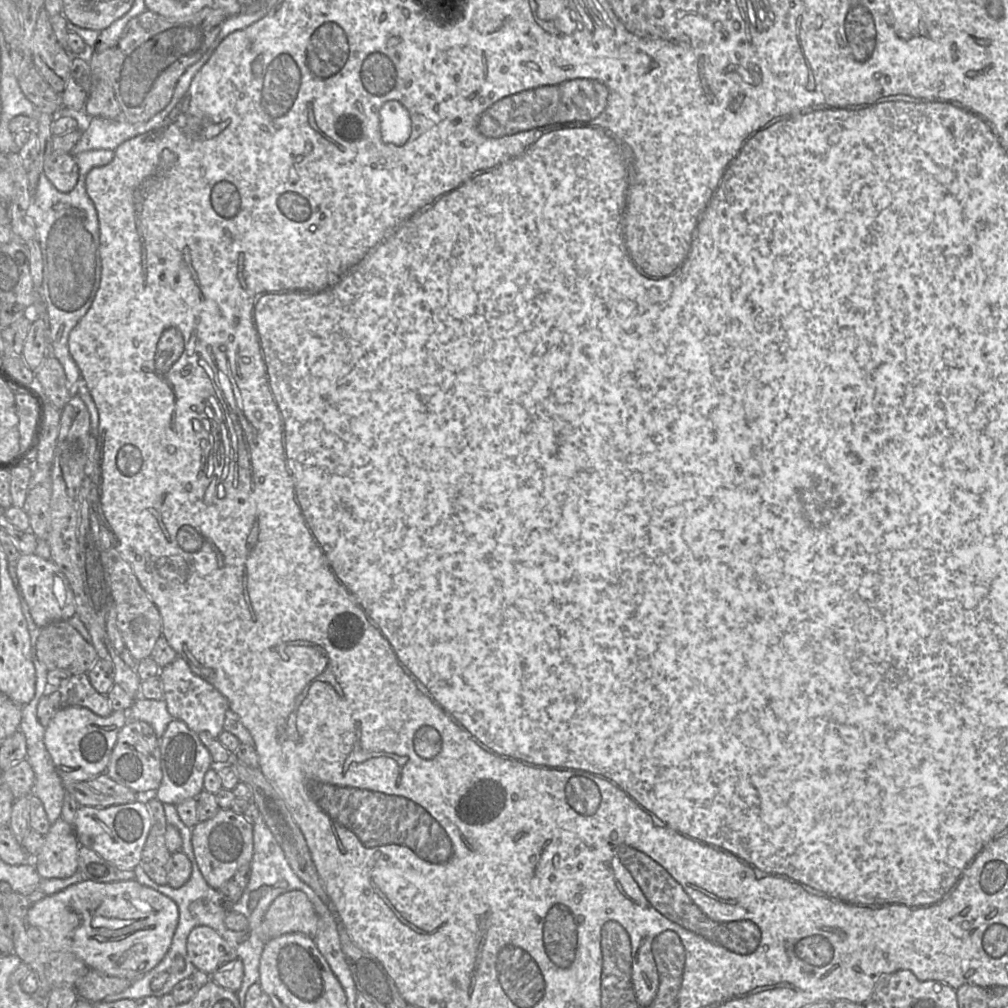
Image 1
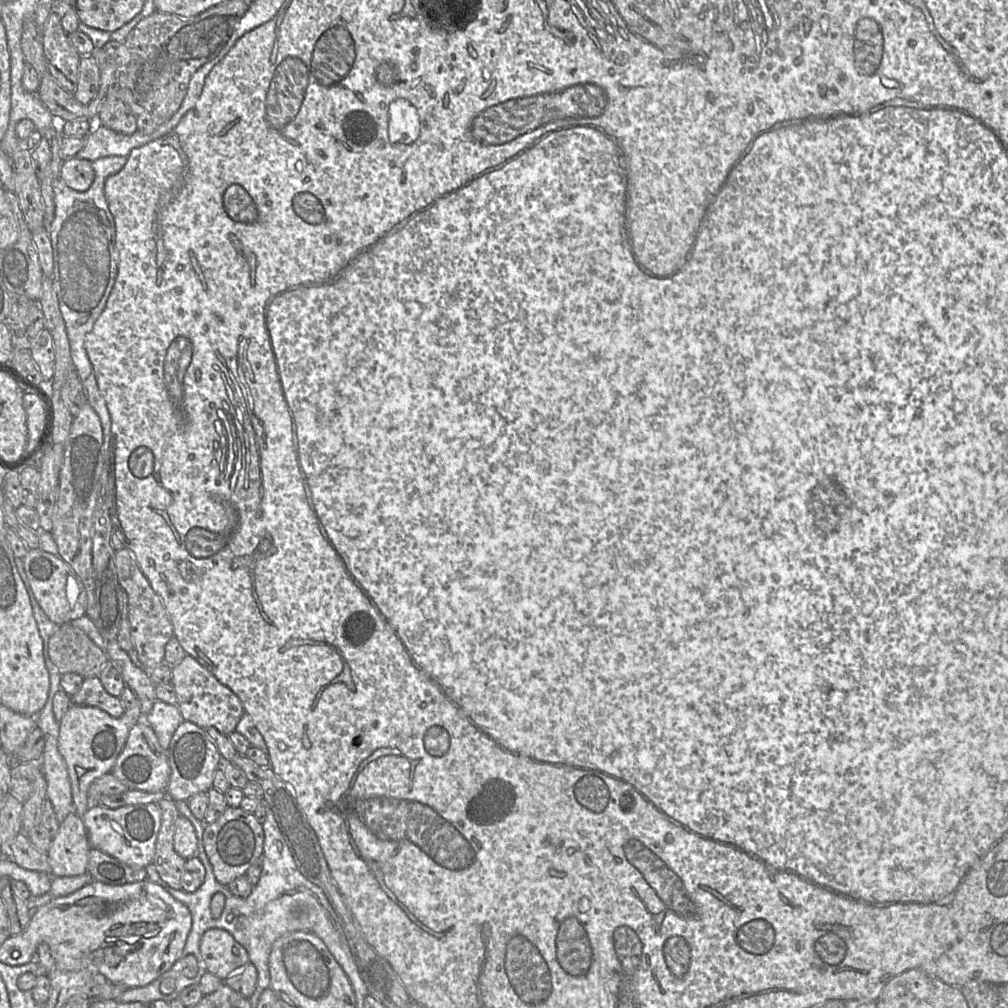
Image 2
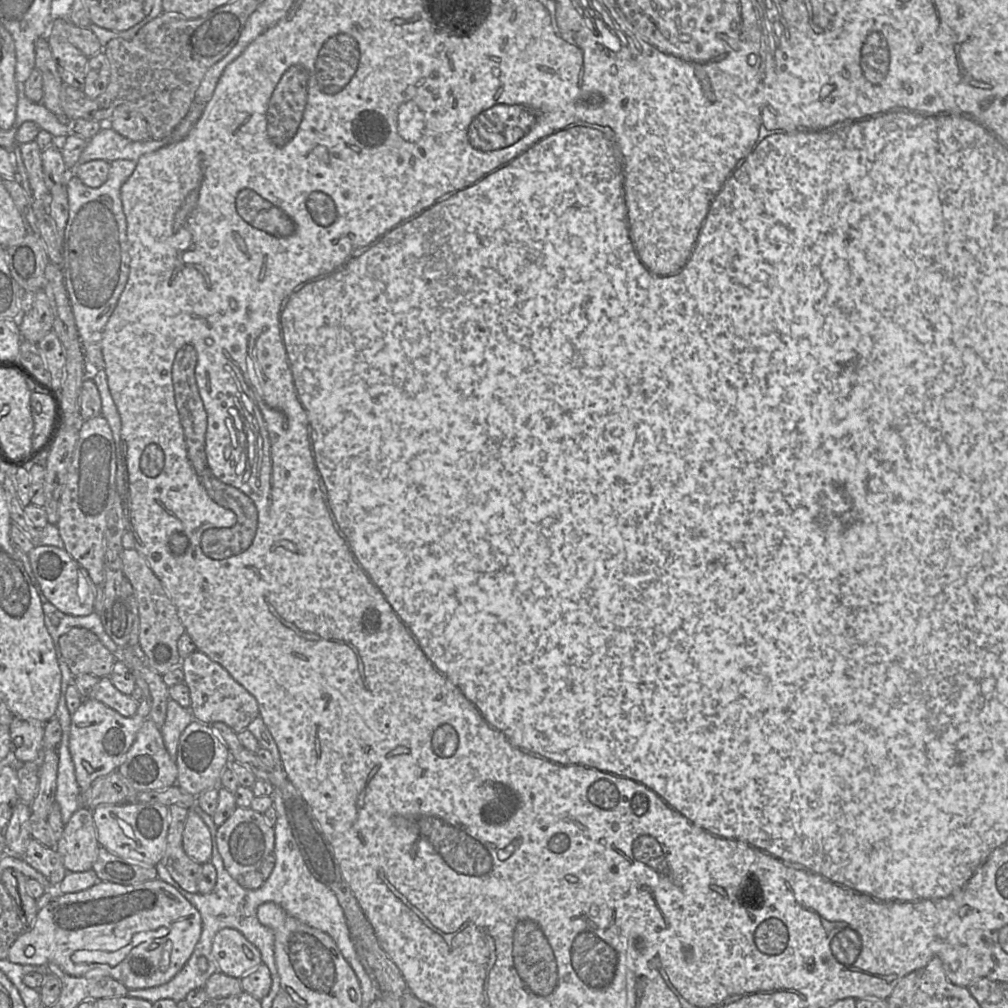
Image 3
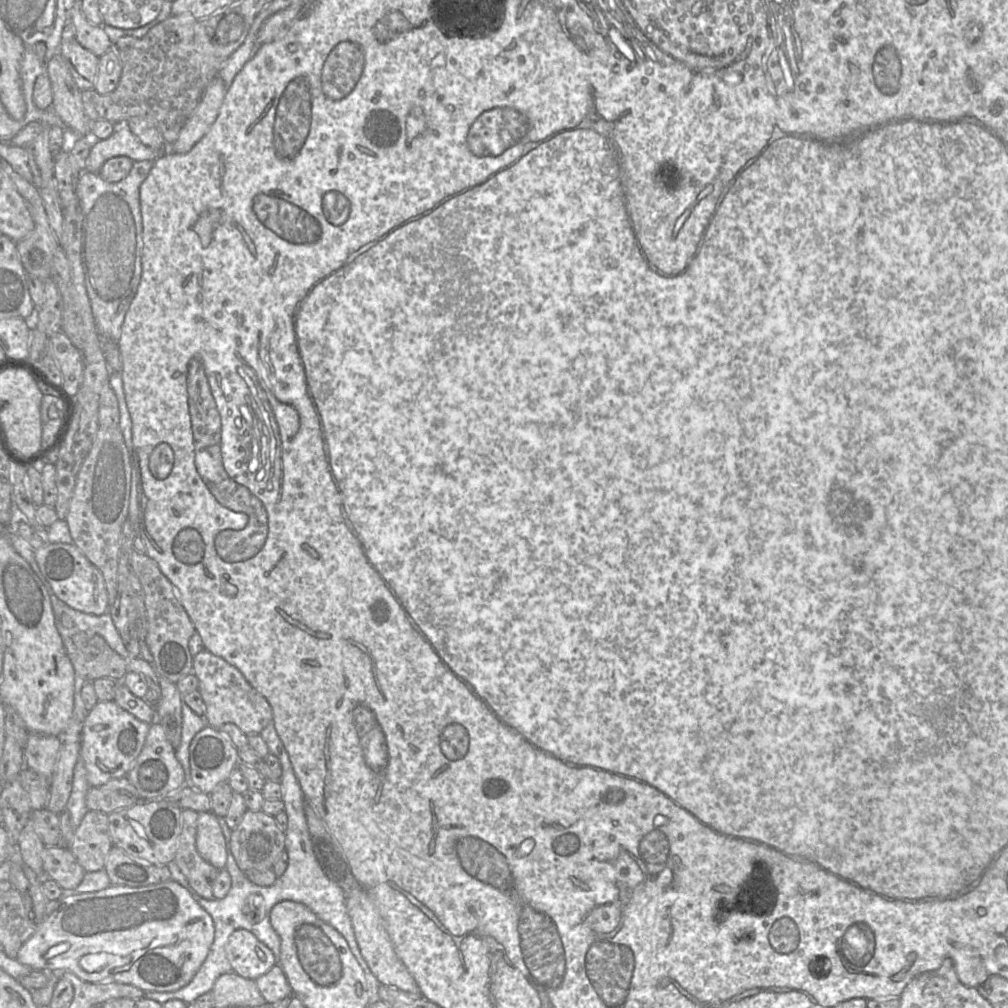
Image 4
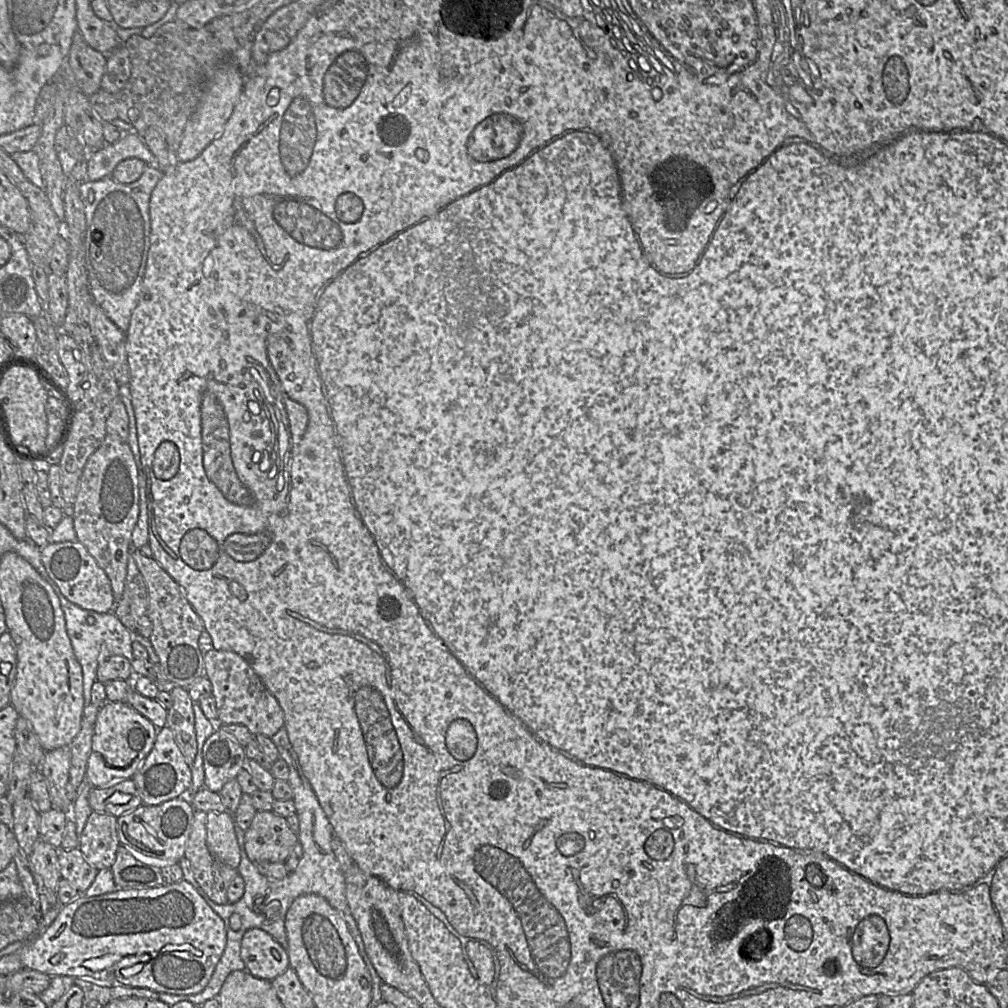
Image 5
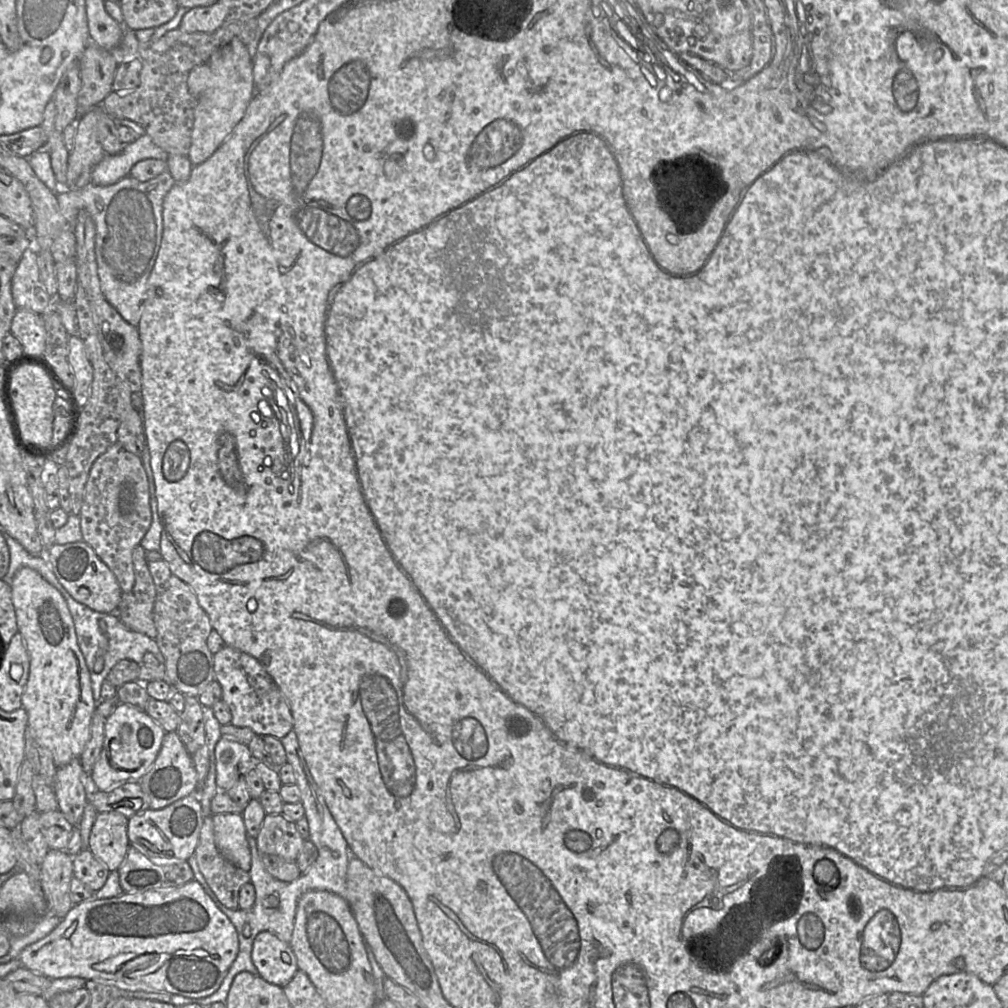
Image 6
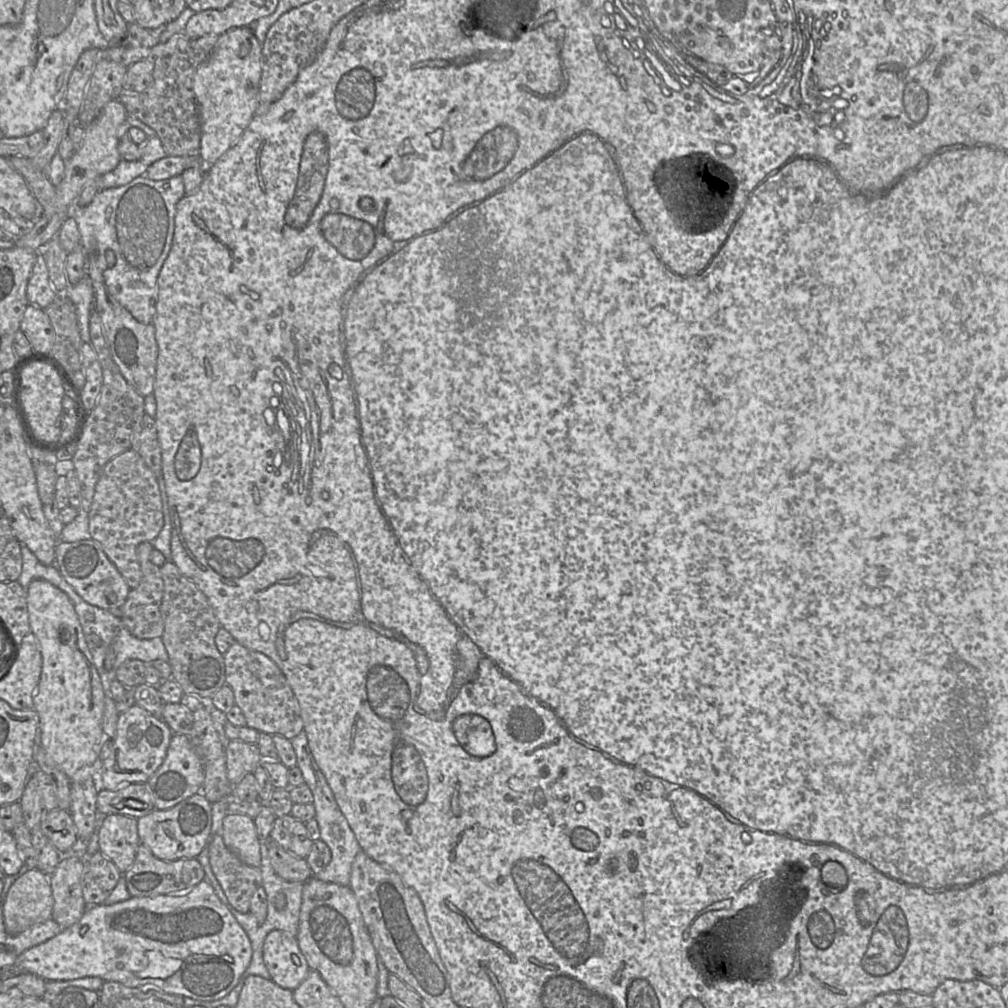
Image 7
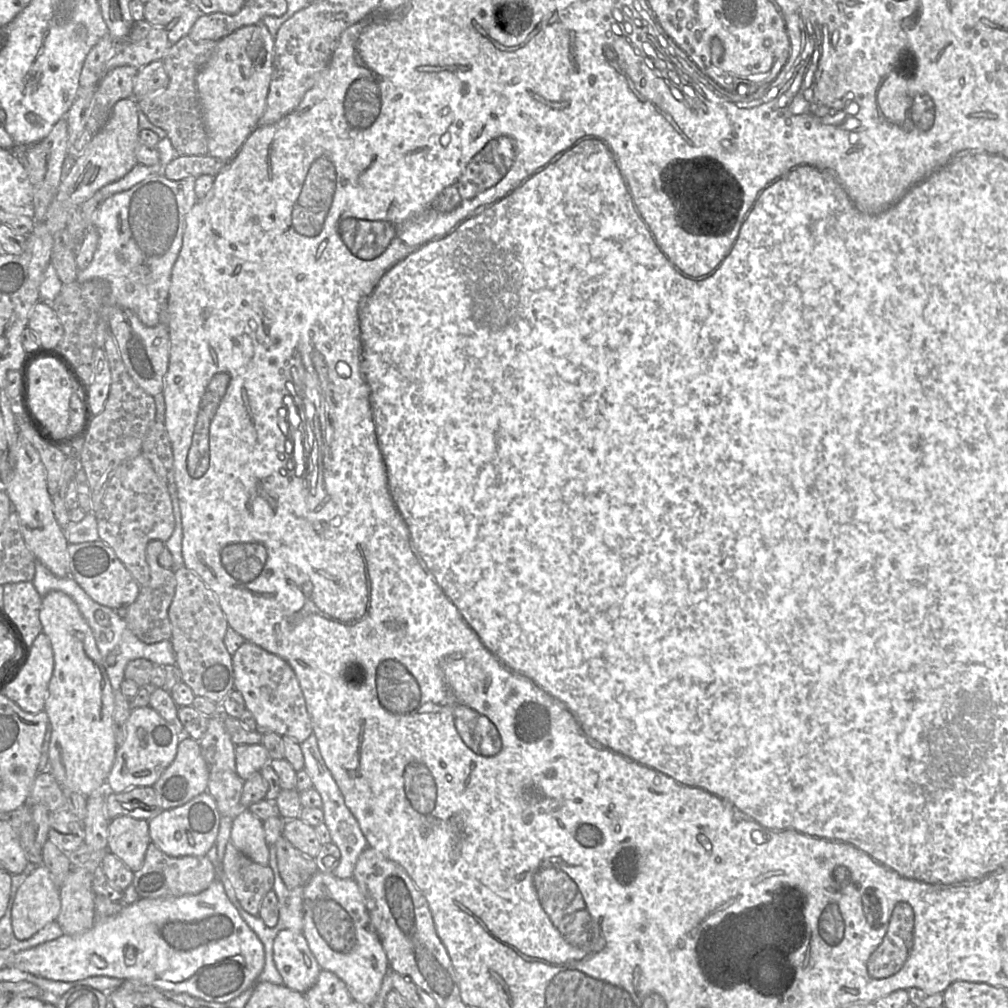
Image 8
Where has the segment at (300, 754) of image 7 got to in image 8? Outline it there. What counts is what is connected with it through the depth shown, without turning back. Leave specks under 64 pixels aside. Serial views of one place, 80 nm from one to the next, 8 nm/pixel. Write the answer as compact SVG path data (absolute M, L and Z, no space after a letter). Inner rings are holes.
M312 734L300 746L304 756L304 770L308 773L313 787L319 792L322 798L321 809L324 814L324 824L330 832L332 843L339 848L341 853L340 862L332 874L341 879L352 878L358 857L368 847L368 842L357 819L345 804L344 797L321 756L316 736Z

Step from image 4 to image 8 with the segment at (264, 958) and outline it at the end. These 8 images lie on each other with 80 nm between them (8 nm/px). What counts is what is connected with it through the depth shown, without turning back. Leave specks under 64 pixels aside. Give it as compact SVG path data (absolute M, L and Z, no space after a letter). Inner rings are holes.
M281 930L273 942L273 961L283 985L302 994L315 984L322 970L302 932Z

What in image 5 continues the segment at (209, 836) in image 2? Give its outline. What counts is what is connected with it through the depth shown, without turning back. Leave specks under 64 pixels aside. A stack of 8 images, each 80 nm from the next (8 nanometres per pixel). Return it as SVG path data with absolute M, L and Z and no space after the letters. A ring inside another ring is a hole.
M257 811L250 827L243 831L235 828L238 844L243 854L254 864L261 862L284 862L298 845L298 836L287 824L286 818L272 811Z

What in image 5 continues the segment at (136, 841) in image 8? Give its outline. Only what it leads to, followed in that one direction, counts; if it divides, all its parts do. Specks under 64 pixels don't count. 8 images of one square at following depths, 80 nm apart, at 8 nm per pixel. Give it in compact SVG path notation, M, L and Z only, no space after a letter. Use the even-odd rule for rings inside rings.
M93 811L78 837L78 849L92 867L99 871L111 868L120 847L117 817Z

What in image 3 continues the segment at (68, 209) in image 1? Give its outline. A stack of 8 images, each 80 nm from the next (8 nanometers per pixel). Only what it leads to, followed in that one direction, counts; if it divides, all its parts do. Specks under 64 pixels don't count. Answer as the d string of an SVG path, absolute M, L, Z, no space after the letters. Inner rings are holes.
M118 159L109 162L107 180L97 188L82 183L71 176L67 184L69 216L60 235L61 268L64 285L70 300L75 323L86 359L86 377L94 377L94 369L103 369L101 339L103 331L113 314L119 298L127 284L130 272L130 245L127 239L127 221L121 200L121 187L136 167L133 160Z

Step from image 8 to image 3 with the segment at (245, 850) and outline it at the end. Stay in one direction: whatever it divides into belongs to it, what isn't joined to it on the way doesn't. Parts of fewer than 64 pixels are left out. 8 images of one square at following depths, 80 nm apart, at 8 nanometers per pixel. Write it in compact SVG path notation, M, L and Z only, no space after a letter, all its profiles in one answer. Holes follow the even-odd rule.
M190 811L185 822L182 844L186 854L200 864L210 863L213 838L205 822Z

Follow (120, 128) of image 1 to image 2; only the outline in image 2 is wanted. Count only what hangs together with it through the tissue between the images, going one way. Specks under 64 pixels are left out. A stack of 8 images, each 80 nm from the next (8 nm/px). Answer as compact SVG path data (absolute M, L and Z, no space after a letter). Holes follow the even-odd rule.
M98 121L93 122L97 122L97 124L93 126L93 129L86 137L83 148L77 153L77 158L94 161L107 156L127 157L133 149L152 141L152 135L147 135L139 130L132 135L124 135L103 126L102 124L98 123Z

